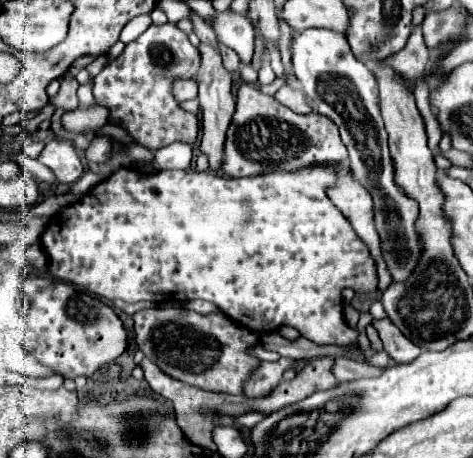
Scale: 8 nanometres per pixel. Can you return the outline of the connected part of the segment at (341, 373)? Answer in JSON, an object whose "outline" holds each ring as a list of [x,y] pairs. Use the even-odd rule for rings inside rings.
{"outline":[[[336,357],[334,375],[342,383],[346,379],[360,379],[360,377],[379,377],[385,368],[378,368],[368,363],[352,361],[350,357]]]}

